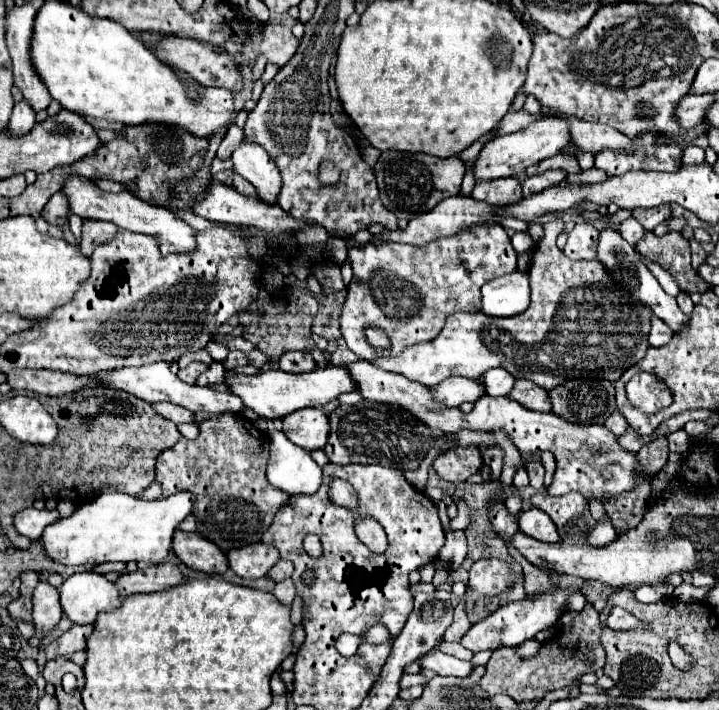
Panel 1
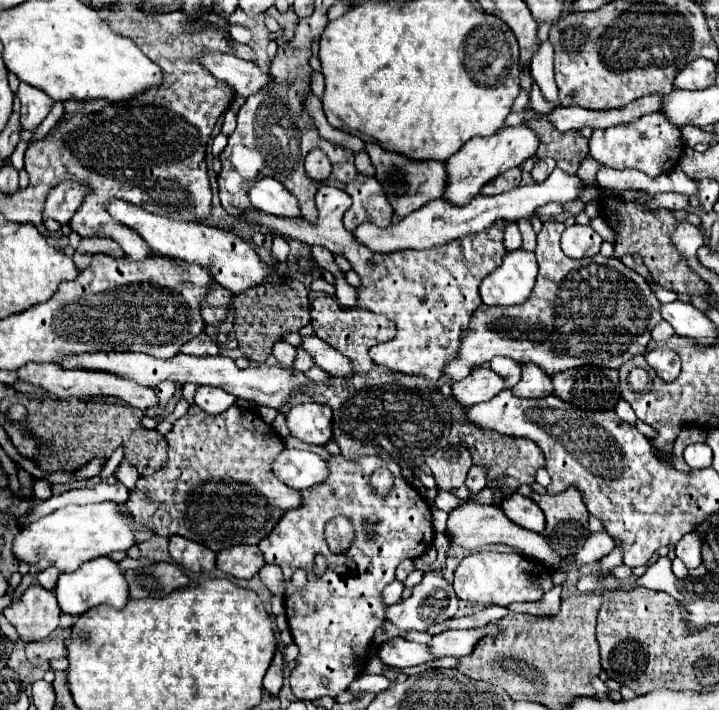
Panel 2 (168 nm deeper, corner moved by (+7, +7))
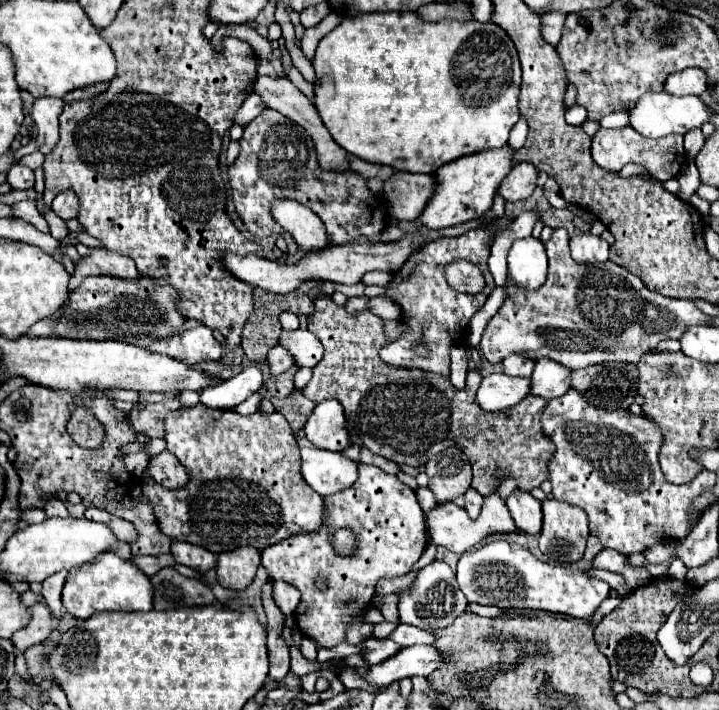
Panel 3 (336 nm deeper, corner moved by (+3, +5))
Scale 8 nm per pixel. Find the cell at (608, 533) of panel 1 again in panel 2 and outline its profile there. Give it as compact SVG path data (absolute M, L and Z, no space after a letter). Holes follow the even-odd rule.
M605 530L593 532L585 540L583 548L579 548L579 552L569 558L569 566L579 568L579 566L585 566L585 564L597 562L603 556L607 556L613 550L613 546L615 546L615 540L613 540L613 536L609 532L605 532Z

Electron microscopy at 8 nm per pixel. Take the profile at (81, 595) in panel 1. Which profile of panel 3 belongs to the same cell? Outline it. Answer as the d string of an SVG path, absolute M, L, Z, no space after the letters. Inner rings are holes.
M105 552L69 572L63 586L63 606L77 620L87 620L95 612L147 612L153 608L153 586L149 576L131 564L131 560Z

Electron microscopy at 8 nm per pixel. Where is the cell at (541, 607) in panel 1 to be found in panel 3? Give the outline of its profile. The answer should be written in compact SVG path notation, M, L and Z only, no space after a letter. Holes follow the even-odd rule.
M407 646L381 664L369 666L365 672L361 672L361 678L371 686L385 688L395 680L403 680L415 674L427 676L441 664L443 656L435 650L435 646Z

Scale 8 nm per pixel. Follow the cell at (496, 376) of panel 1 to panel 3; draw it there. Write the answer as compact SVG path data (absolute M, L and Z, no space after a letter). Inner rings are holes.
M511 354L511 356L507 356L503 360L503 368L505 368L505 372L509 376L525 376L525 378L529 378L531 372L533 372L533 366L535 366L533 360L523 358L519 354Z

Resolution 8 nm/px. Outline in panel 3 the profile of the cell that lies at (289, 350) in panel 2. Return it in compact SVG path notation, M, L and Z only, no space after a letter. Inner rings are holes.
M273 346L267 354L267 364L271 368L271 374L283 374L285 370L289 370L291 366L295 366L295 360L291 358L291 354L287 354L287 350L283 350L283 346Z

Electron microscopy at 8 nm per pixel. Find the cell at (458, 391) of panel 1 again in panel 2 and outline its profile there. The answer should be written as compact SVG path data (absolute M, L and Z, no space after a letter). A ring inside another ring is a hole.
M473 368L471 374L459 382L453 382L453 396L459 404L471 406L477 402L491 400L505 388L503 378L491 372L491 368Z

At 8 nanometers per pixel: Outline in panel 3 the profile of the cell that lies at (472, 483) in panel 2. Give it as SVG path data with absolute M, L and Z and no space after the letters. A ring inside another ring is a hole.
M469 488L465 492L465 510L469 514L469 518L477 518L481 512L481 504L483 504L483 496L479 496L477 490Z

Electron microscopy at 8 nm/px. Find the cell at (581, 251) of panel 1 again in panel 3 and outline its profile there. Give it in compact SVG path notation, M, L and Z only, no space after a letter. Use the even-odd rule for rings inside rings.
M583 234L571 238L571 256L575 262L593 264L593 262L607 262L609 244L601 236Z

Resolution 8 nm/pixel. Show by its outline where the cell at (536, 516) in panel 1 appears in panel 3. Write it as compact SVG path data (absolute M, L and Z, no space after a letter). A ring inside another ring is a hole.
M515 490L509 498L507 498L507 506L509 506L509 512L515 520L515 526L521 530L521 532L527 532L527 534L539 534L541 530L541 502L535 500L529 492L523 492L523 490Z

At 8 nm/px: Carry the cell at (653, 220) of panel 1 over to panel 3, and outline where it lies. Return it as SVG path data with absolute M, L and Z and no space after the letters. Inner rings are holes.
M687 160L685 166L687 166L687 172L677 176L677 180L679 180L679 184L681 184L681 190L679 190L677 196L679 196L681 200L689 200L689 198L695 194L697 186L701 184L699 172L697 172L697 168L695 168L695 162L693 162L693 160Z

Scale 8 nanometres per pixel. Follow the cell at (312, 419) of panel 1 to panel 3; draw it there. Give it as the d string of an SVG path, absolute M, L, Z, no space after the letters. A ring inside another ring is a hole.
M325 400L317 404L317 408L305 424L305 434L307 440L317 448L333 452L345 450L351 444L351 440L345 428L343 406L339 406L339 402L335 400Z

